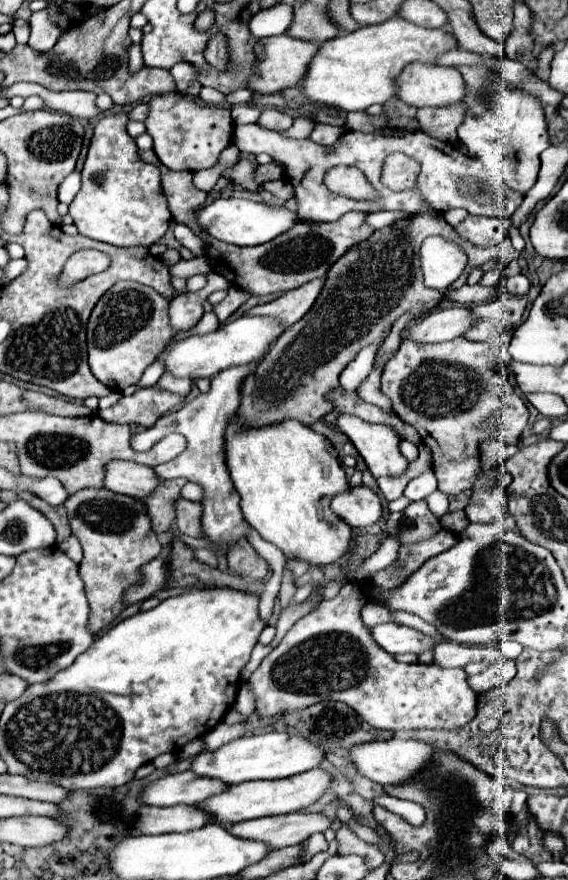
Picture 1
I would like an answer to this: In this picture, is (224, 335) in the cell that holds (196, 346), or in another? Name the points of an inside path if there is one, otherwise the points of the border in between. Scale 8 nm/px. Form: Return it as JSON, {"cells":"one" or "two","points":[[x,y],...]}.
{"cells":"one","points":[[213,351]]}

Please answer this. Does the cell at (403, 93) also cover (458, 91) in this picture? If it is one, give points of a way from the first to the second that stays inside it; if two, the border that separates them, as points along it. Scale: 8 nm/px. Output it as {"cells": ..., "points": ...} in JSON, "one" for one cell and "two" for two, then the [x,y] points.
{"cells":"one","points":[[418,94]]}

